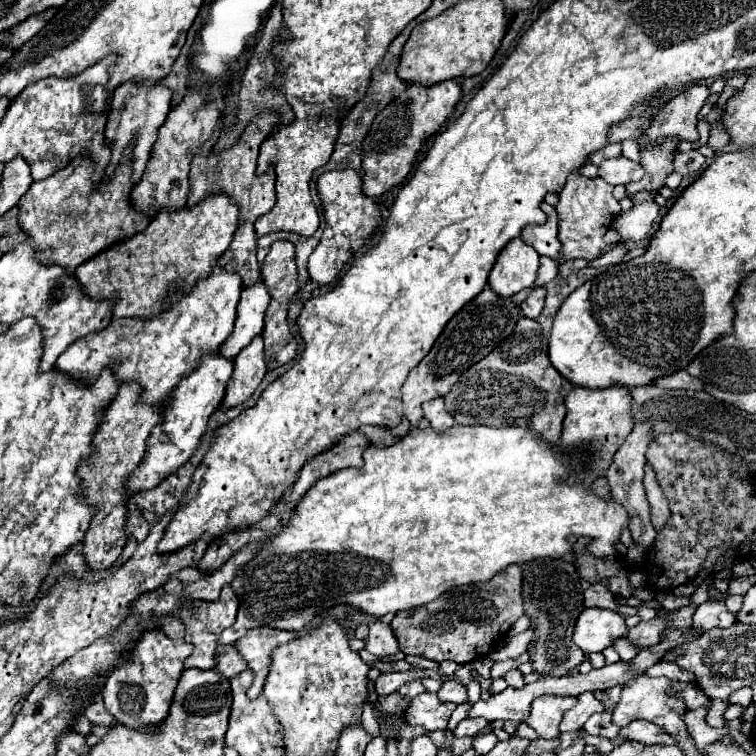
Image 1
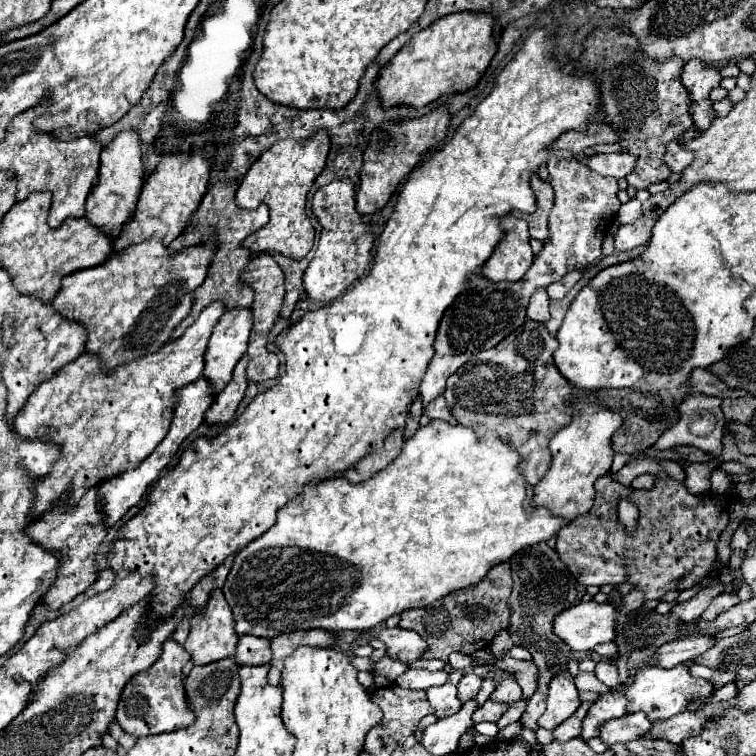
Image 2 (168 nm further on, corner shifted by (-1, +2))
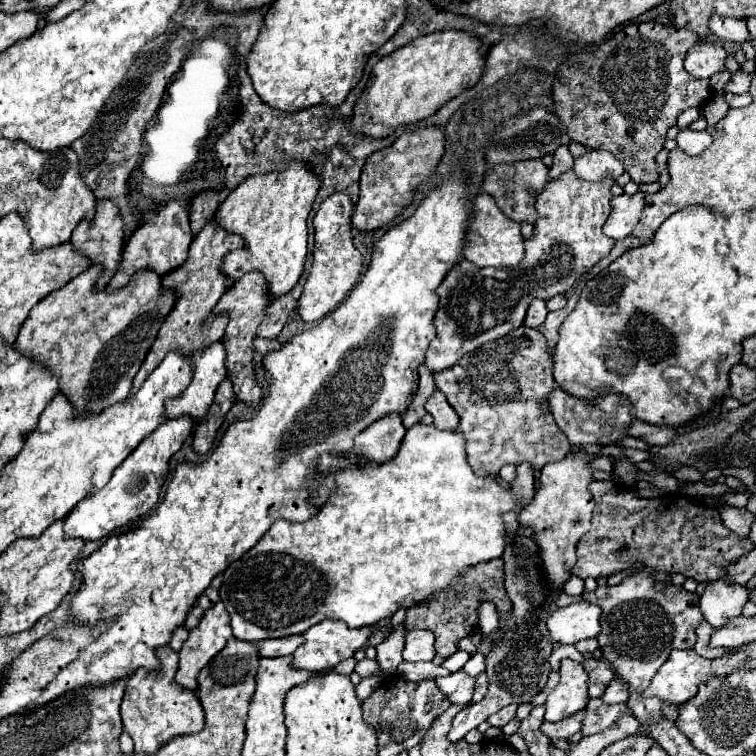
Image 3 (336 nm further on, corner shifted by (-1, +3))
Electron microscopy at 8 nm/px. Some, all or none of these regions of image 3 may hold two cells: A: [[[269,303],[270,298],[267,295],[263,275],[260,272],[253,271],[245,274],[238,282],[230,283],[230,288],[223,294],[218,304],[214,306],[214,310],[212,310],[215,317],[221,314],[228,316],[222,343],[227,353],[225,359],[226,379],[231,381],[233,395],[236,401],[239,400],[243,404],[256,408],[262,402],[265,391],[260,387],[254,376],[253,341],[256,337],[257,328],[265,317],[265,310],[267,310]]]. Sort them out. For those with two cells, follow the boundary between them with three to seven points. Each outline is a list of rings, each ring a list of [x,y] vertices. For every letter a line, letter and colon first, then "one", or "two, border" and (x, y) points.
A: one

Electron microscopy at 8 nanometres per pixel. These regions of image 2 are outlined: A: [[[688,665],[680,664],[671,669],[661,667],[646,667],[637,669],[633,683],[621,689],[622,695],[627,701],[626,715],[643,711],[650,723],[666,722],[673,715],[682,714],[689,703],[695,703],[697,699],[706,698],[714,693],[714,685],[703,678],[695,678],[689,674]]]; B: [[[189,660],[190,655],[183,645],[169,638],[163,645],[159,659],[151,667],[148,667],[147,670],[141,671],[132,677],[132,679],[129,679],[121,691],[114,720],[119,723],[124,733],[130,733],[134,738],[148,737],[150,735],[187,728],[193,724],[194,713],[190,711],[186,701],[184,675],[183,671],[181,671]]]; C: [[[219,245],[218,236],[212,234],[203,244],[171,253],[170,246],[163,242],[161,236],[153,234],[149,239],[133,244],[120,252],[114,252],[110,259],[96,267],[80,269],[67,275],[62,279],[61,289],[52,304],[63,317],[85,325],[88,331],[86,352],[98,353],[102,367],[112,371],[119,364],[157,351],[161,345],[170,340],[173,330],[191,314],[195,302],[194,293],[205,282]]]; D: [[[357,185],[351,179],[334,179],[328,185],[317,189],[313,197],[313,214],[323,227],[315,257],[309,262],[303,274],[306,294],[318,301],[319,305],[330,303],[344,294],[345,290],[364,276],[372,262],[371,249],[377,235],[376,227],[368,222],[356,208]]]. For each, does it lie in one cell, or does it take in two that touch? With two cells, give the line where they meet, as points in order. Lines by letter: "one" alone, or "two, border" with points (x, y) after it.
A: one
B: one
C: one
D: one

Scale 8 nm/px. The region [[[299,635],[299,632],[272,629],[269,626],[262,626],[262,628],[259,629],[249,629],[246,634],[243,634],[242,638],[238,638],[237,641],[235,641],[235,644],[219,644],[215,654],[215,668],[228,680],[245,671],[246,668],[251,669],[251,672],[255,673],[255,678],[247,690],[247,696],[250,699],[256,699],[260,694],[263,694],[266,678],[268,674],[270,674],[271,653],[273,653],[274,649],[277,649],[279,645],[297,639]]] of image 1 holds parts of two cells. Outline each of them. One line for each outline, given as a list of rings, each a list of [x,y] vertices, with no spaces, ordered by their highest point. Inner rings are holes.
[[[262,626],[259,629],[249,629],[242,638],[235,641],[235,648],[239,656],[247,663],[247,668],[255,673],[254,682],[247,690],[250,699],[256,699],[263,694],[264,684],[271,669],[271,653],[279,645],[292,641],[299,637],[299,632],[272,629]]]
[[[219,644],[215,654],[215,662],[216,670],[228,680],[230,680],[231,677],[239,675],[247,668],[247,663],[243,660],[242,656],[239,656],[235,644]]]

